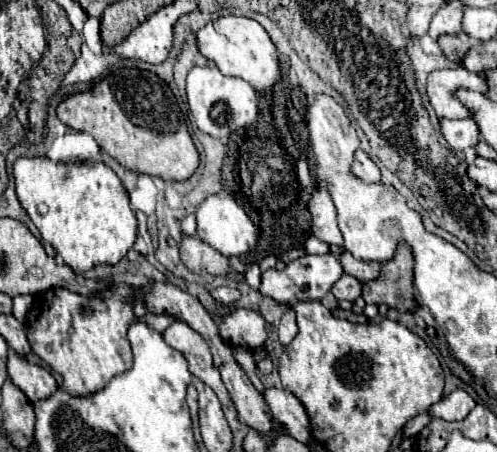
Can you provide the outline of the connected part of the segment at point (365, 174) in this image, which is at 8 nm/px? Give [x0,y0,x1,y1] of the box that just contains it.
[351,150,381,184]

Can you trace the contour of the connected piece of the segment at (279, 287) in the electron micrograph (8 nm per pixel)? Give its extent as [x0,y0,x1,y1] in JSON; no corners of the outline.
[259,254,343,304]

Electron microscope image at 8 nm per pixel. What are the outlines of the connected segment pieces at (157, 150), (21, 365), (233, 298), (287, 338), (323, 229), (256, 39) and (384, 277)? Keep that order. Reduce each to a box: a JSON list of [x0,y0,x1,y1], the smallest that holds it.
[[57,68,199,182],[7,352,57,402],[211,286,241,306],[279,308,297,346],[307,182,343,244],[197,16,281,94],[363,246,417,312]]

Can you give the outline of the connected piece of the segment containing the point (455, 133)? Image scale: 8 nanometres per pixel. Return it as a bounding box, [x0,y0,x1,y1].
[441,118,481,150]

